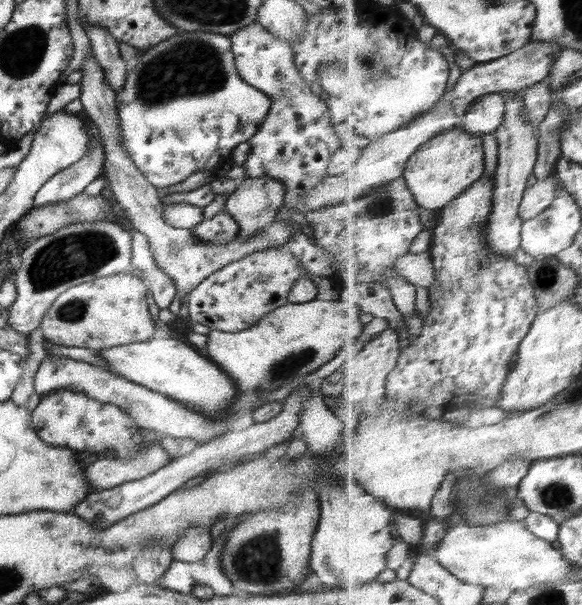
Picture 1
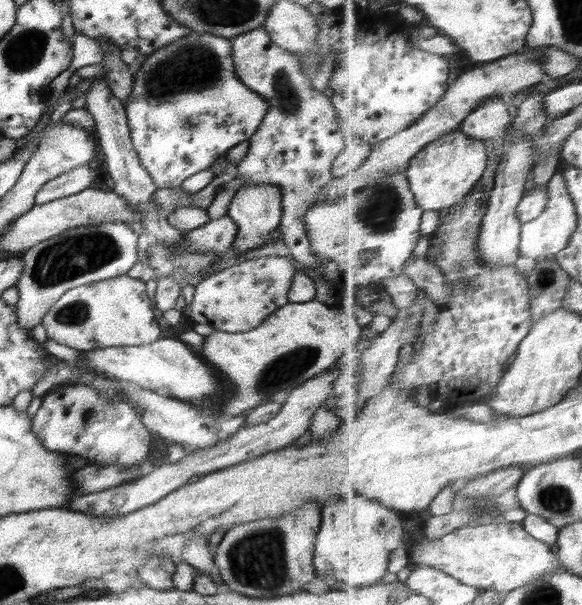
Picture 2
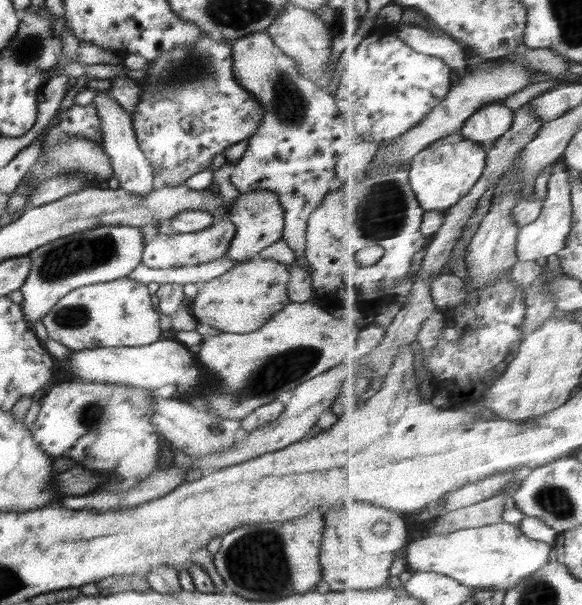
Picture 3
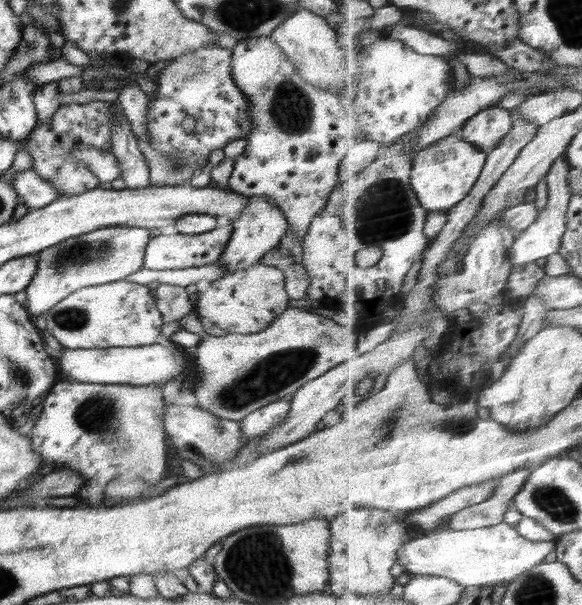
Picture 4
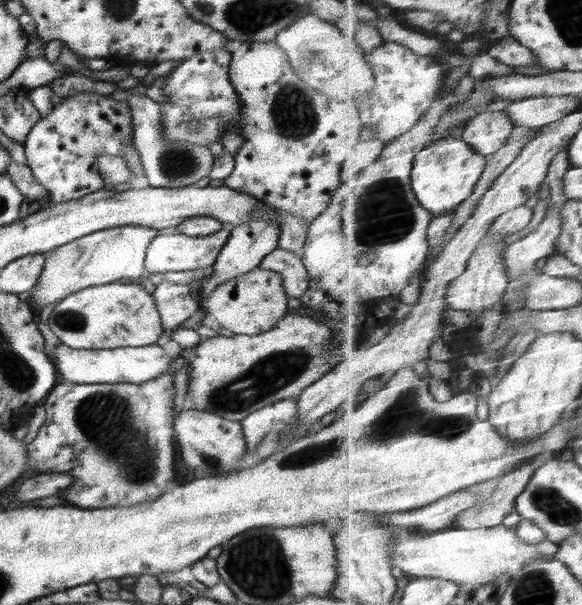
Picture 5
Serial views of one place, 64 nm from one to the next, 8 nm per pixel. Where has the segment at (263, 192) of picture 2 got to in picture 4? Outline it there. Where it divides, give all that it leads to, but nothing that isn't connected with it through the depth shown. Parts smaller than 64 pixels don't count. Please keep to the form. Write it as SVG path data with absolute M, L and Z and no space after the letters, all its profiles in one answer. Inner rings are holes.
M252 196L246 199L247 203L241 215L236 220L232 220L233 231L230 240L226 243L220 260L217 261L218 266L225 268L228 273L244 270L259 263L267 253L280 245L281 238L286 234L289 226L284 213L266 197Z

